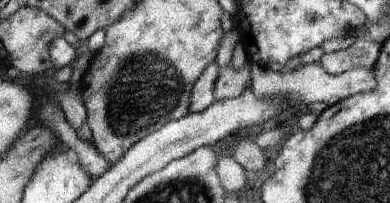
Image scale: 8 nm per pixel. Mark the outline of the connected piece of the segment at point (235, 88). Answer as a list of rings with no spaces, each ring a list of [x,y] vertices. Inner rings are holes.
[[[249,62],[240,67],[238,71],[234,69],[232,64],[228,67],[219,69],[217,79],[214,85],[215,101],[223,101],[224,99],[233,99],[244,93],[245,87],[251,84],[251,73]]]

